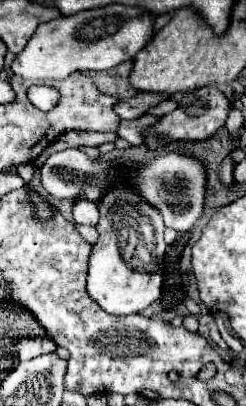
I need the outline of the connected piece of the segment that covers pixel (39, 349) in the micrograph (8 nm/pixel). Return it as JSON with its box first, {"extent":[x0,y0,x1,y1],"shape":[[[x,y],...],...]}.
{"extent":[16,337,56,361],"shape":[[[40,337],[40,339],[20,339],[16,343],[16,359],[18,361],[30,361],[30,359],[34,359],[38,355],[52,353],[52,351],[56,351],[56,345],[48,337]]]}

